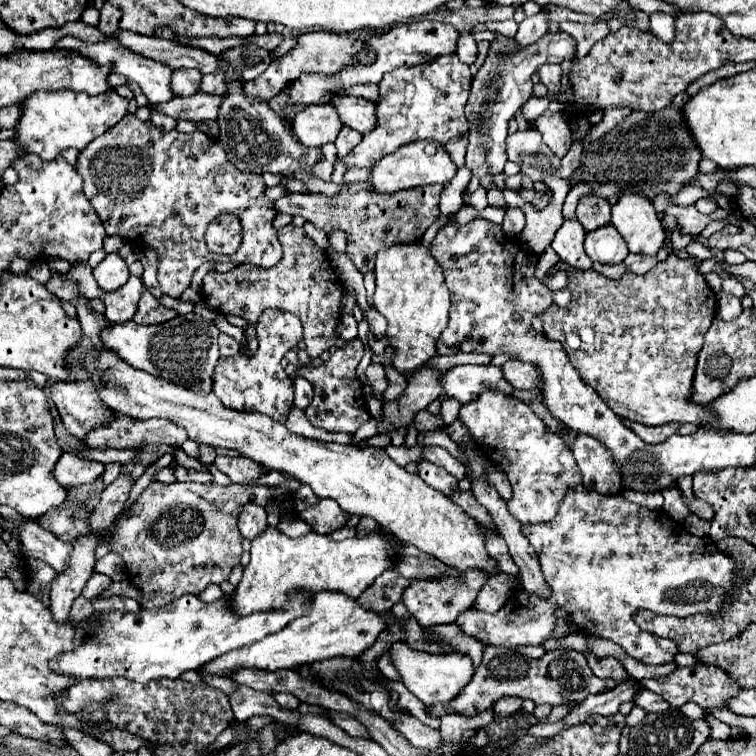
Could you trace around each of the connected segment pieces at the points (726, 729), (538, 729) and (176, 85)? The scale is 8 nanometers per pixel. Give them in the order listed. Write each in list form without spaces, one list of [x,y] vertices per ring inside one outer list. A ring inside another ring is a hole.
[[[707,714],[705,718],[707,718],[707,724],[711,728],[711,738],[719,738],[719,740],[727,740],[729,738],[729,734],[731,734],[731,726],[729,724],[717,720],[713,714]]]
[[[563,719],[552,724],[539,722],[536,725],[531,726],[528,730],[529,734],[531,734],[532,736],[552,737],[562,730],[563,725],[564,725]]]
[[[179,68],[171,76],[171,90],[175,92],[175,96],[191,96],[197,92],[199,80],[201,80],[201,74],[197,70]]]

